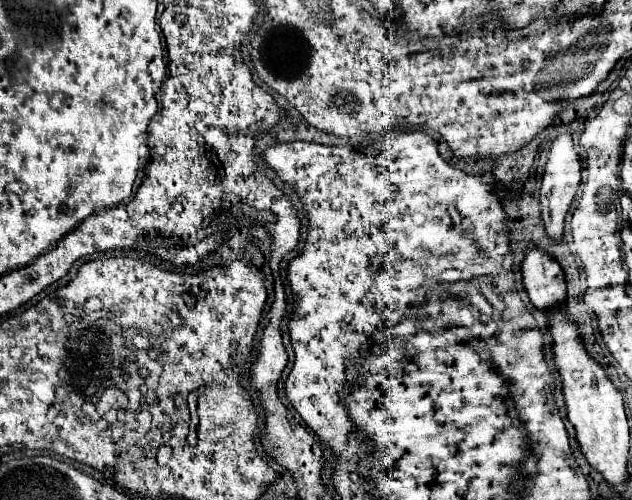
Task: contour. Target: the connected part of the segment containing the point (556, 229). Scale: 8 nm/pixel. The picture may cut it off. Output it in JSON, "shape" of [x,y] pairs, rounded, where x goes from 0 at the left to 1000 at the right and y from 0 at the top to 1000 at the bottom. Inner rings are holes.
{"shape":[[[900,264],[884,268],[869,300],[869,320],[859,344],[859,372],[856,372],[856,432],[862,444],[862,456],[875,480],[888,480],[891,468],[891,440],[897,432],[897,420],[903,412],[903,400],[913,384],[919,360],[919,312],[910,300],[907,276]]]}

